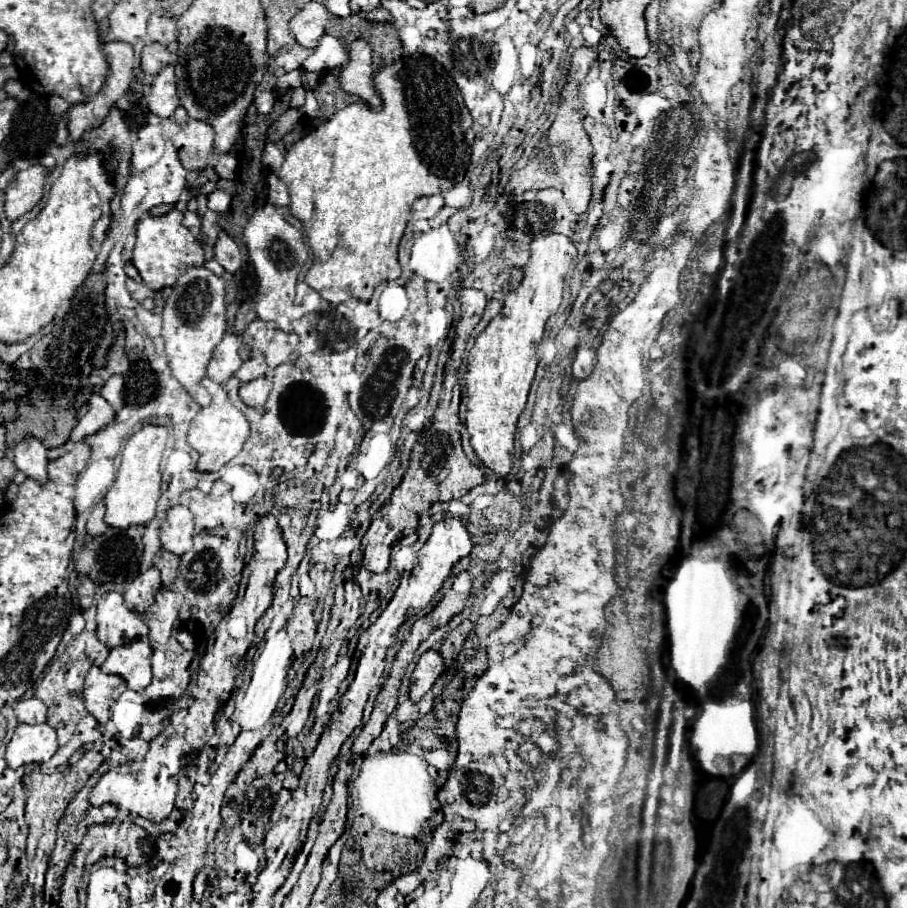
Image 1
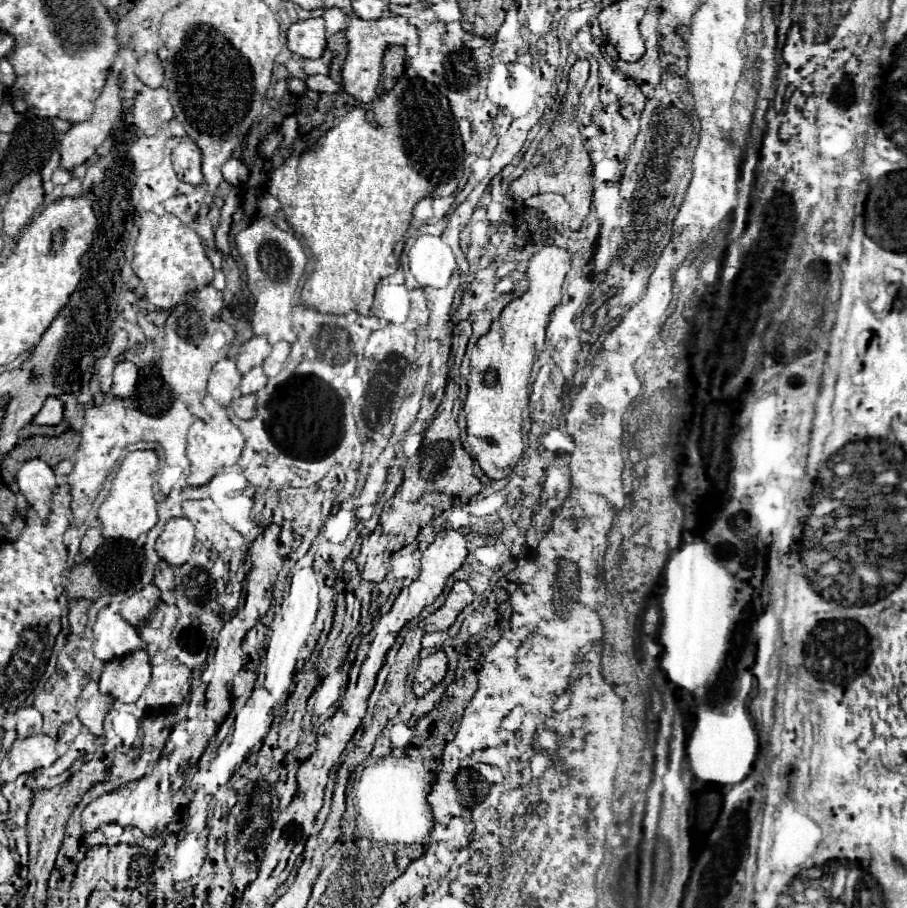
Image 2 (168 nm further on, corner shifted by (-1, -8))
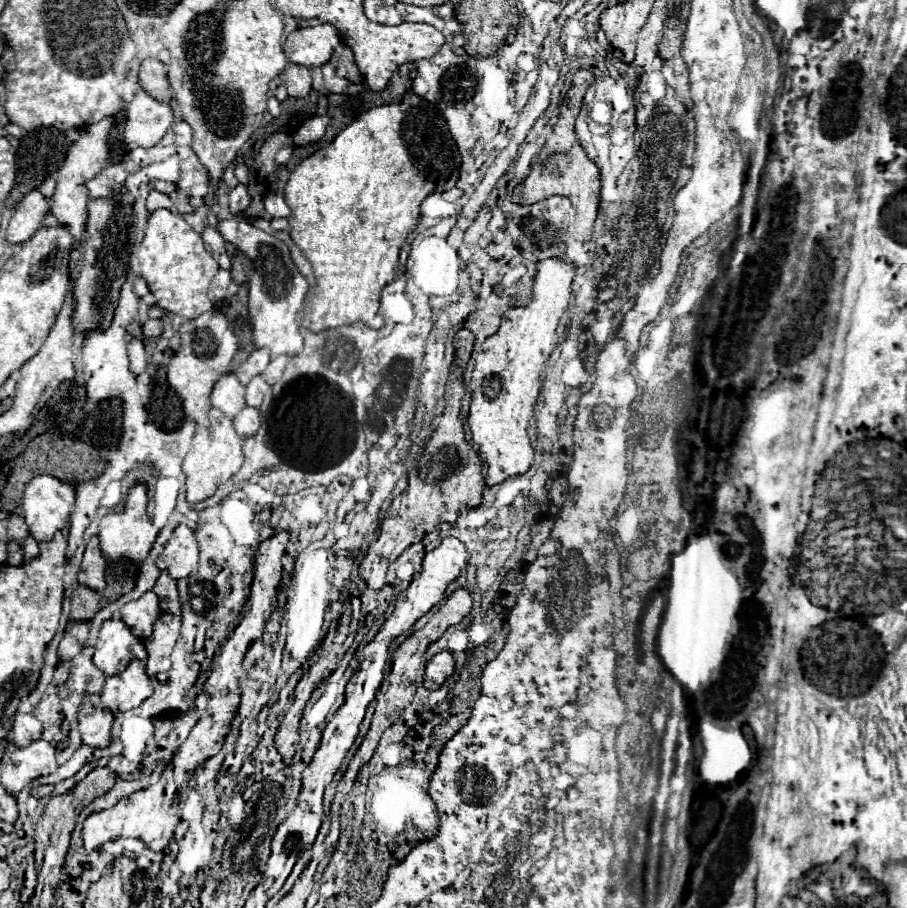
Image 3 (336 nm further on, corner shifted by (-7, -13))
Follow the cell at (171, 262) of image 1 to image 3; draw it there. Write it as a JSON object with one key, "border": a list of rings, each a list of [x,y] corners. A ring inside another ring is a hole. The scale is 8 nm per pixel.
{"border":[[[164,208],[150,214],[144,240],[138,248],[138,260],[142,266],[142,278],[148,282],[148,288],[156,298],[156,306],[162,310],[182,318],[198,318],[214,306],[208,298],[208,286],[220,266],[206,252],[200,234],[192,230],[178,214]]]}

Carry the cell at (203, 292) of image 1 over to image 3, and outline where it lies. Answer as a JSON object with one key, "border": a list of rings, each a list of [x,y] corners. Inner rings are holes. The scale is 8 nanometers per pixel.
{"border":[[[212,308],[202,316],[188,320],[180,326],[180,348],[172,354],[168,362],[168,382],[176,390],[182,400],[184,414],[196,420],[198,424],[208,424],[208,410],[210,410],[210,392],[216,380],[228,372],[228,364],[232,362],[238,350],[238,338],[228,326],[226,316]]]}

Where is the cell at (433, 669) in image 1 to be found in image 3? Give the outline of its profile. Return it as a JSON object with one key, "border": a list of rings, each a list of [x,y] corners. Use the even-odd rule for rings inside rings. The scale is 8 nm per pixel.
{"border":[[[438,652],[432,656],[432,660],[426,664],[424,674],[424,688],[426,690],[438,690],[448,676],[454,672],[454,658],[450,652]]]}

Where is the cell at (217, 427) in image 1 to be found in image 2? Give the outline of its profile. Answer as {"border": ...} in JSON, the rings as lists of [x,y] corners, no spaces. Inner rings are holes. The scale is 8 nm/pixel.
{"border":[[[206,395],[204,399],[204,407],[206,413],[210,415],[208,421],[198,419],[190,431],[188,431],[188,447],[186,447],[186,455],[190,461],[190,477],[188,483],[192,487],[200,487],[206,485],[212,477],[216,477],[218,473],[222,473],[224,467],[234,465],[240,459],[240,451],[244,447],[244,437],[242,433],[232,425],[232,421],[228,419],[224,407],[220,407],[210,395]]]}

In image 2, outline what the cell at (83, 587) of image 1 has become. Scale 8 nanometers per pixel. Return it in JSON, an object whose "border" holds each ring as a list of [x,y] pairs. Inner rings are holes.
{"border":[[[70,601],[70,607],[68,607],[68,621],[70,621],[70,633],[74,635],[80,635],[86,627],[86,619],[88,619],[88,609],[90,609],[90,601]]]}

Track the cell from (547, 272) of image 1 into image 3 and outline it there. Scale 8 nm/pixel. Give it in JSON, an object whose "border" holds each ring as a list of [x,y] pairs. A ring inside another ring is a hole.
{"border":[[[548,258],[538,262],[538,272],[534,280],[534,294],[532,302],[524,308],[510,308],[502,316],[502,324],[494,336],[490,336],[480,352],[476,354],[476,364],[472,370],[472,380],[470,380],[470,390],[472,390],[472,402],[470,402],[470,414],[468,414],[468,424],[472,430],[472,440],[474,444],[480,446],[480,458],[486,464],[486,484],[494,486],[504,482],[510,476],[524,474],[530,468],[530,462],[534,458],[534,450],[530,446],[530,438],[526,434],[528,420],[534,414],[534,404],[536,396],[542,388],[540,384],[540,370],[544,366],[544,348],[554,348],[552,338],[558,326],[558,320],[562,318],[564,310],[568,308],[572,290],[572,278],[576,274],[576,268],[560,258]]]}

